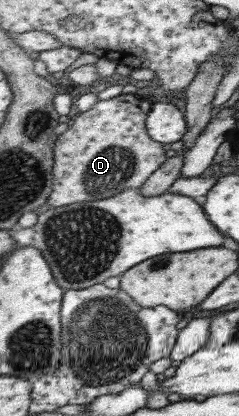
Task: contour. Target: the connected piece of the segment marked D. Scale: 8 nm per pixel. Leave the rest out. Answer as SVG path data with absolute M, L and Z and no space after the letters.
M119 94L116 98L99 100L99 103L85 113L76 117L69 129L59 135L54 153L53 191L48 204L63 207L76 203L91 203L109 199L126 189L139 188L147 183L147 179L167 161L165 145L148 132L148 117L154 103L148 98L135 94Z

